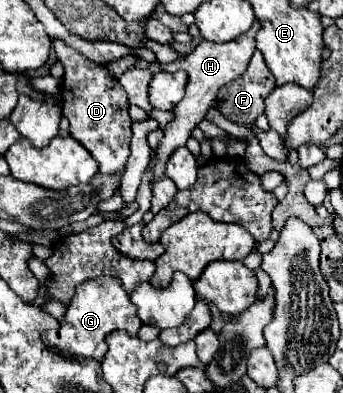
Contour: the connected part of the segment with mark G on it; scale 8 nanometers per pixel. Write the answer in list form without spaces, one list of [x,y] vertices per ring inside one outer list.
[[[102,276],[98,280],[88,280],[78,288],[74,294],[74,300],[70,308],[66,310],[64,320],[60,322],[58,330],[50,330],[42,334],[42,340],[48,348],[68,356],[84,356],[102,362],[104,354],[108,350],[106,336],[112,330],[126,330],[130,336],[138,336],[138,330],[142,326],[142,320],[138,320],[138,314],[134,312],[134,304],[130,302],[128,292],[122,288],[122,282],[112,276]]]

